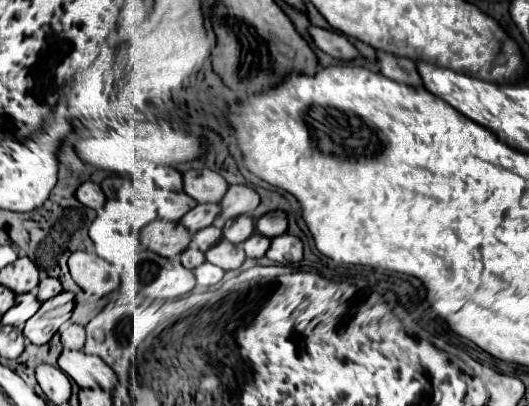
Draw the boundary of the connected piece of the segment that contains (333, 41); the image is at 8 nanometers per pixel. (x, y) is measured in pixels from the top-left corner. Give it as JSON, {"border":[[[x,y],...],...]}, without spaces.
{"border":[[[309,27],[309,33],[315,41],[315,45],[325,51],[327,55],[341,59],[341,61],[351,61],[359,55],[359,51],[347,41],[345,35],[335,33],[335,31],[327,31],[327,29],[319,29],[319,27]]]}

